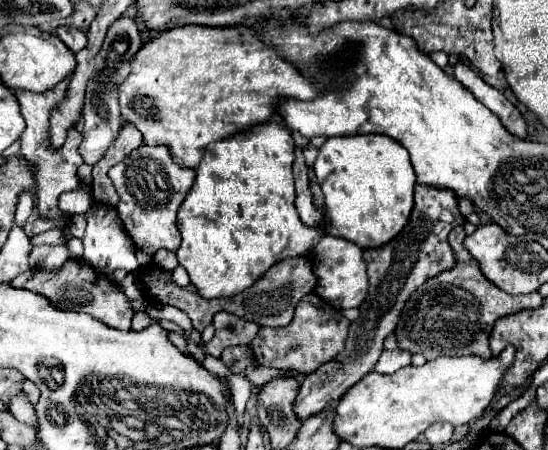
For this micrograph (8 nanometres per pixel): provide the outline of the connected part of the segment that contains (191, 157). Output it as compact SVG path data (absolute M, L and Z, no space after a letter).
M185 25L161 31L157 37L143 43L141 51L133 57L129 77L119 89L121 119L135 125L145 145L165 145L175 163L181 167L197 169L203 149L219 139L231 137L245 127L265 123L275 113L279 97L315 99L317 87L305 79L293 65L283 61L271 47L261 43L245 43L243 25L233 27L201 27Z

